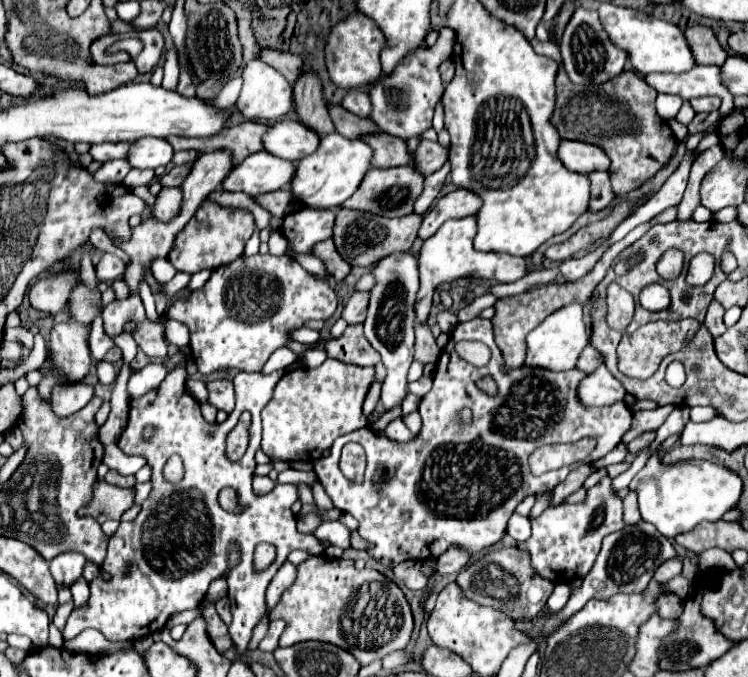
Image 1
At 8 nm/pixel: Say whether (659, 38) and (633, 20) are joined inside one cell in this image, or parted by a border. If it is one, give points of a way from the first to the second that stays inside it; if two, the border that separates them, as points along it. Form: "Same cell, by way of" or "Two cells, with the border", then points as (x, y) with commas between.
Same cell, by way of (646, 33)

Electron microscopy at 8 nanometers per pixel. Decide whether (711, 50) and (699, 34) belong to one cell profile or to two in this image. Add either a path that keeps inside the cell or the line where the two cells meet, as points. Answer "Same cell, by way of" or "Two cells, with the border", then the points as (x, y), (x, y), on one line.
Same cell, by way of (710, 39)

